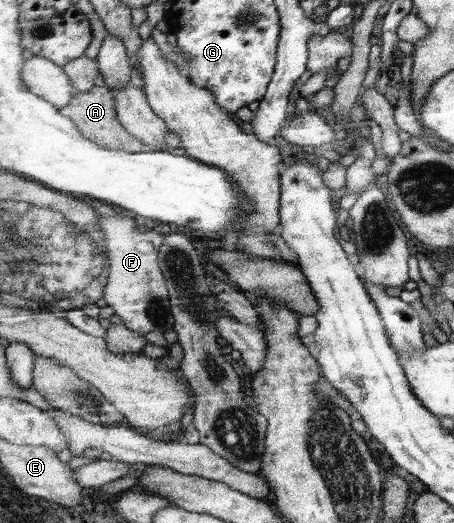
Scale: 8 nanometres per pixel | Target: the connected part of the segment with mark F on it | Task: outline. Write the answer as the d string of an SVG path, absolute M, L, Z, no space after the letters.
M127 216L101 218L106 236L106 252L110 264L108 284L104 288L104 299L114 314L133 332L147 334L153 330L165 333L173 326L173 315L169 310L169 294L165 277L157 264L157 252L163 244L163 236L157 232L145 232Z

